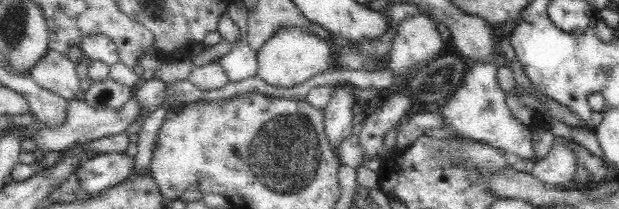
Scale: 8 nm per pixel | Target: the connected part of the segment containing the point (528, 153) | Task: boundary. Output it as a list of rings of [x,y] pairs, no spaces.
[[[495,60],[471,62],[461,78],[461,83],[454,89],[445,105],[439,107],[438,113],[444,119],[447,129],[455,131],[459,136],[485,142],[525,160],[533,158],[537,161],[531,139],[532,128],[521,123],[509,110],[505,101],[507,93],[497,80],[497,69]]]

